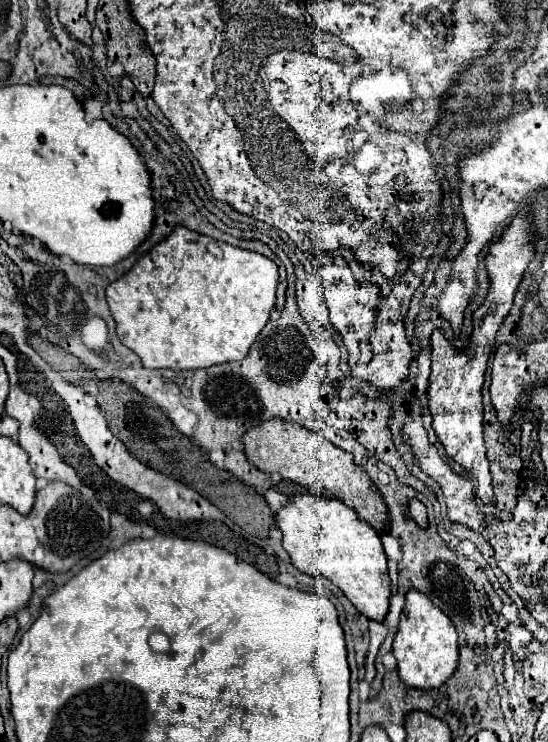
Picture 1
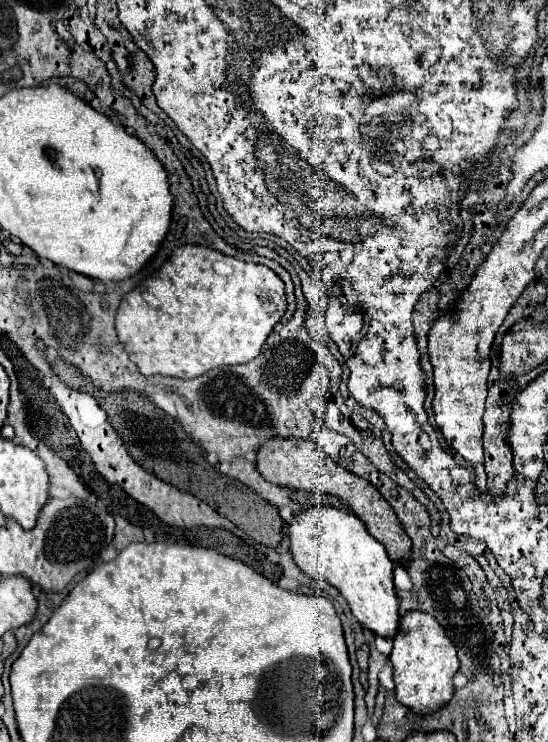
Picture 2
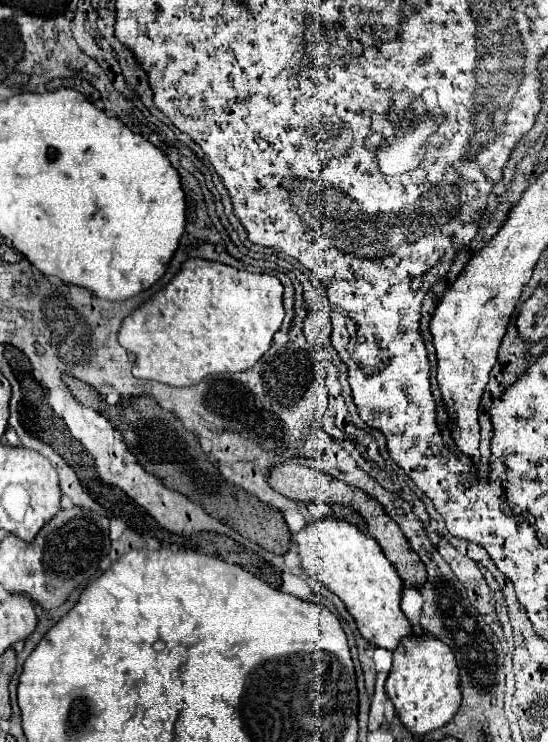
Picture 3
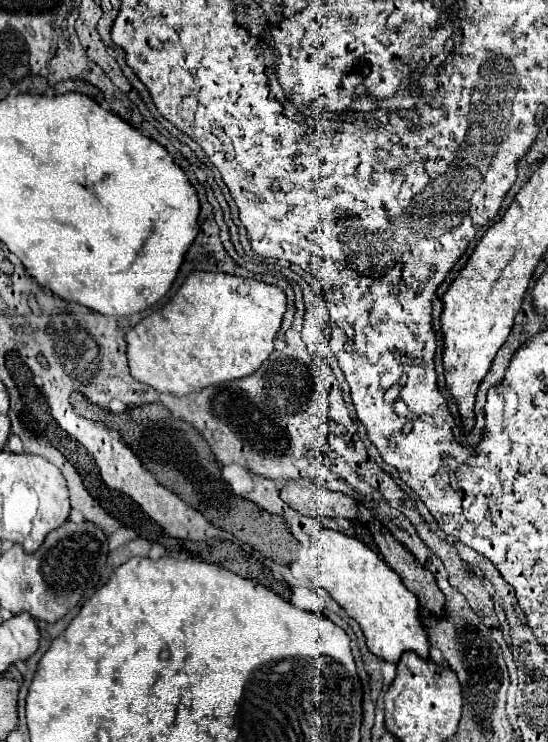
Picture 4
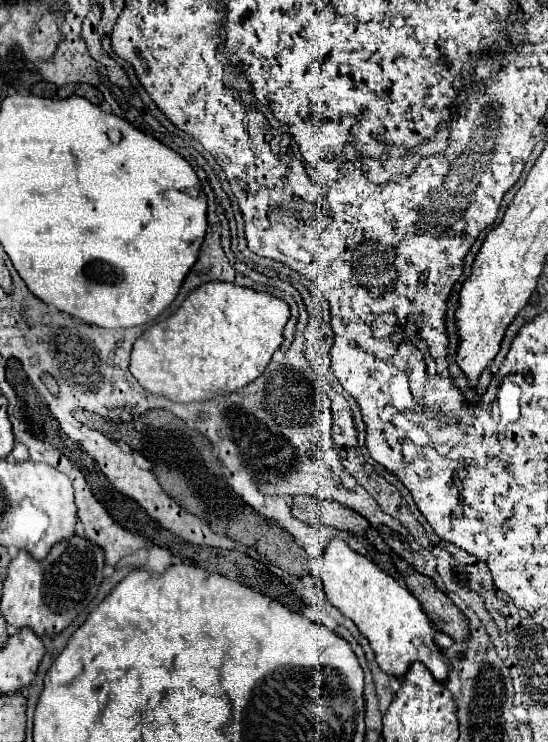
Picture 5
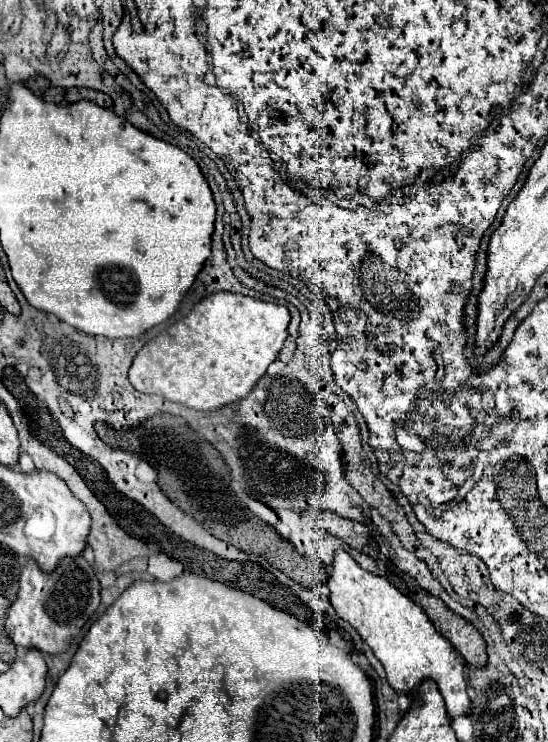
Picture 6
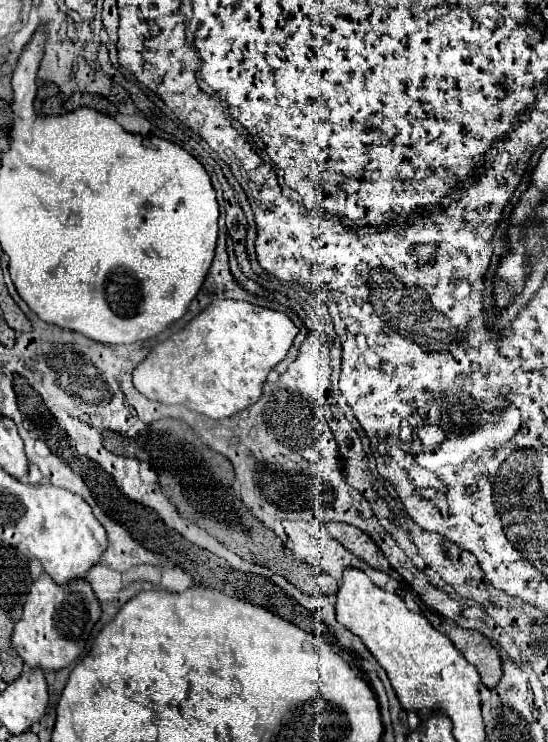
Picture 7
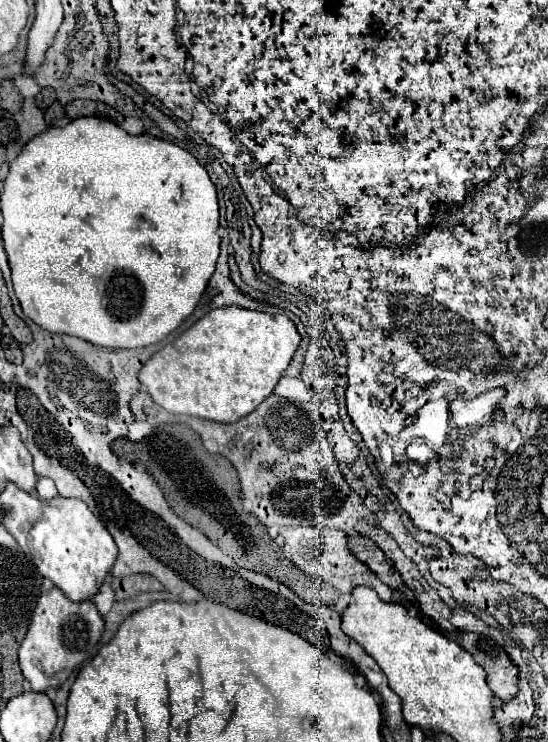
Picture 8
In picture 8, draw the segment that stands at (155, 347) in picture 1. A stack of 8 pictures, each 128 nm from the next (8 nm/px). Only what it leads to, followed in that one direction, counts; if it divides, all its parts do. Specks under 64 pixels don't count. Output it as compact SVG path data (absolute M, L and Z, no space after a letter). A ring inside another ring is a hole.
M238 306L218 308L200 318L192 328L182 332L172 344L156 352L140 370L138 378L150 392L152 400L172 414L196 416L212 422L236 422L248 416L262 400L266 400L298 348L300 334L294 322L284 314L252 312Z

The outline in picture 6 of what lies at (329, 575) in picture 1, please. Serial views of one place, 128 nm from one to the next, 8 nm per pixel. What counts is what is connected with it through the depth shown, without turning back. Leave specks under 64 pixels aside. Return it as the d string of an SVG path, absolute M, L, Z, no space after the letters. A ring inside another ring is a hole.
M338 550L334 556L334 570L328 578L330 602L336 614L352 624L352 628L362 636L362 640L372 648L374 656L382 662L386 670L388 684L406 696L412 696L424 680L434 680L446 700L450 720L458 716L472 714L472 700L466 692L464 662L458 660L454 646L436 632L434 624L428 620L424 610L420 610L410 598L406 598L398 588L394 588L386 578L364 572L356 560Z

